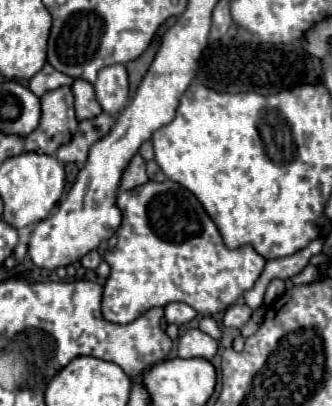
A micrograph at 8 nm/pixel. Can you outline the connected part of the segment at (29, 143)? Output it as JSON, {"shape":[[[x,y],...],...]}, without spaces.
{"shape":[[[68,85],[46,91],[42,95],[40,125],[24,137],[24,151],[54,155],[60,145],[66,145],[78,127],[74,115],[74,95]]]}

